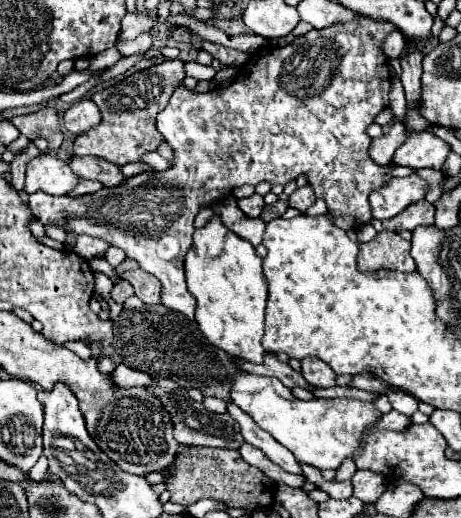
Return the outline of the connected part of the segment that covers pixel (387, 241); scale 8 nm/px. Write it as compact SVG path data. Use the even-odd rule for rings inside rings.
M382 231L374 241L360 244L357 267L362 272L380 269L412 273L416 271L414 259L410 255L410 241L404 241L394 231Z

